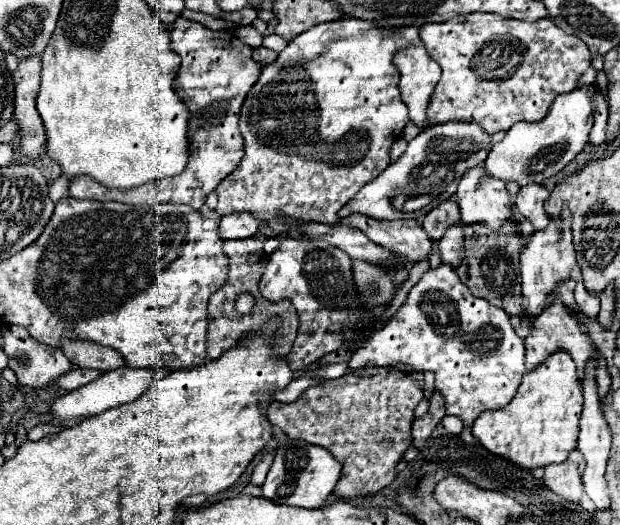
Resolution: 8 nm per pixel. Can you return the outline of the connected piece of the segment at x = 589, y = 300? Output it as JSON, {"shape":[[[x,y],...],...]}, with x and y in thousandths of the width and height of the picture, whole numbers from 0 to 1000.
{"shape":[[[931,539],[927,547],[927,577],[934,585],[934,596],[944,604],[963,604],[966,596],[966,566],[953,562],[940,539]]]}

